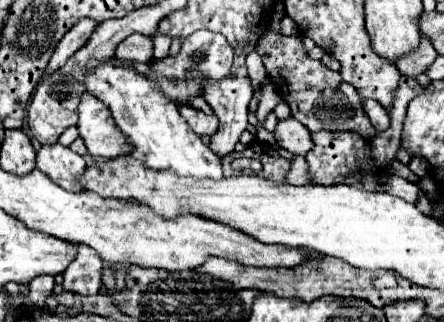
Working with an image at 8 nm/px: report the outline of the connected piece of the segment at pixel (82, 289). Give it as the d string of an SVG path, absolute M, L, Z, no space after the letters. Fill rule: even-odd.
M75 244L75 248L77 256L65 270L63 290L77 294L97 294L101 290L103 260L91 246Z

